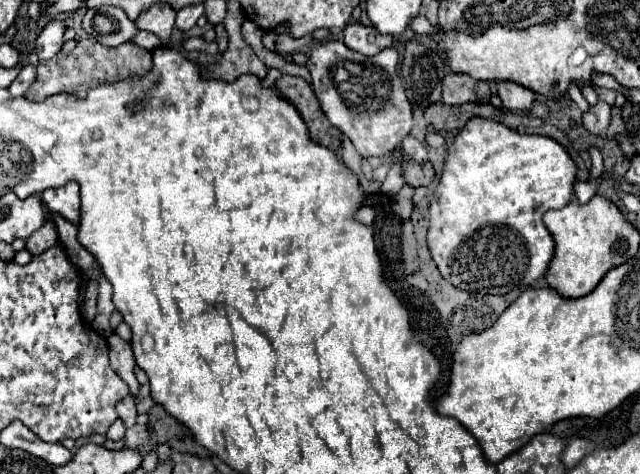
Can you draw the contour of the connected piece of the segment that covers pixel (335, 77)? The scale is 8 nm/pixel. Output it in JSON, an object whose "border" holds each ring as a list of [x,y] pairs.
{"border":[[[338,39],[310,45],[306,67],[312,73],[312,85],[320,107],[330,123],[354,143],[362,157],[390,155],[412,129],[412,105],[396,75],[396,63],[398,53],[394,47],[366,57],[350,51]]]}

